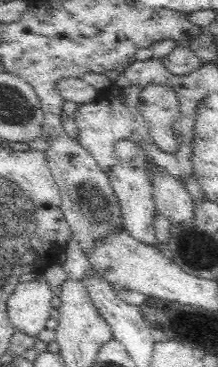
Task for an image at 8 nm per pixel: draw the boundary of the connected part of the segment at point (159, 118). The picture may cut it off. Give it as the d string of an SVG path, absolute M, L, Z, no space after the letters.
M151 84L147 87L139 96L139 112L156 148L174 152L178 139L172 133L172 126L180 116L176 94L168 86Z

